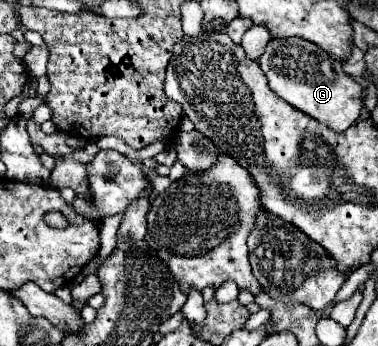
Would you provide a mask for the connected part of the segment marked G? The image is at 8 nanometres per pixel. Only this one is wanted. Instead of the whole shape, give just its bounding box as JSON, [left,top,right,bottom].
[258,37,362,131]

